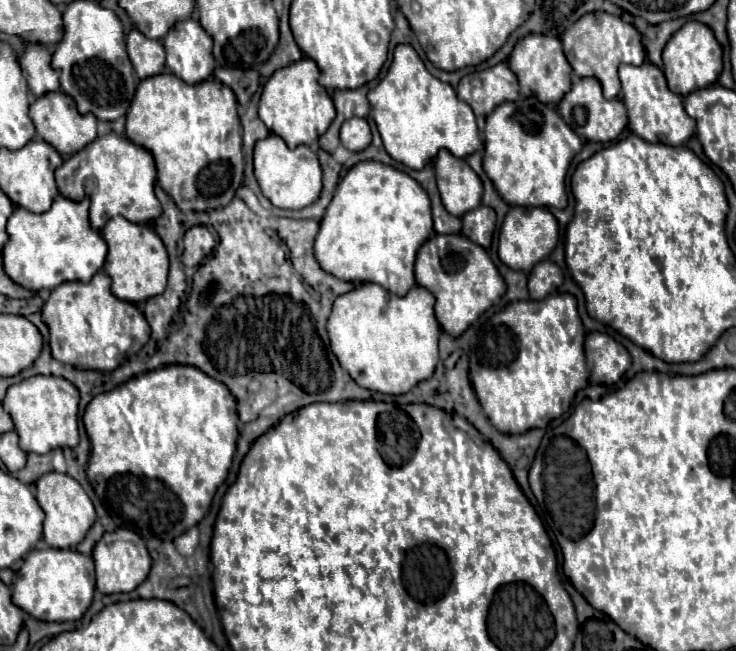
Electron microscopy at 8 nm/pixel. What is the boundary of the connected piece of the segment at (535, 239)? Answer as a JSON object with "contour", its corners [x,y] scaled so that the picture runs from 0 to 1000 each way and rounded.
{"contour":[[[698,316],[685,335],[679,353],[677,393],[696,415],[720,418],[734,399],[739,399],[758,372],[758,338],[742,320],[707,320]]]}

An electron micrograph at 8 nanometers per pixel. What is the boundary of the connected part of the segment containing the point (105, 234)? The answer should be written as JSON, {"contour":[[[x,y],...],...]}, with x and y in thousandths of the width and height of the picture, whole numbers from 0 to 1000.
{"contour":[[[158,332],[147,338],[147,344],[139,350],[136,359],[147,375],[141,418],[152,430],[152,452],[158,458],[188,467],[223,449],[226,430],[228,430],[228,390],[217,363],[212,363],[212,356],[204,347],[179,344]]]}

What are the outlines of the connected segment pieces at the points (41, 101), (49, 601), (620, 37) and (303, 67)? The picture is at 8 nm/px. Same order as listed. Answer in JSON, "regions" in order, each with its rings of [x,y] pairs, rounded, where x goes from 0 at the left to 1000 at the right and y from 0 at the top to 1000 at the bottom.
{"regions":[[[[68,141],[65,147],[49,151],[41,163],[41,181],[49,194],[49,206],[60,218],[71,221],[84,240],[98,240],[101,233],[109,233],[109,227],[130,212],[133,184],[128,178],[109,178],[103,172],[103,160],[98,160],[98,151],[87,147],[84,141]]],[[[43,845],[33,860],[30,873],[22,879],[16,897],[19,928],[35,937],[49,952],[60,955],[92,955],[109,952],[120,931],[125,928],[130,906],[128,863],[103,845]]],[[[823,18],[793,22],[788,31],[783,31],[783,37],[774,40],[774,46],[766,49],[764,68],[777,108],[791,120],[799,120],[799,117],[810,120],[823,151],[837,151],[842,144],[842,123],[840,123],[842,98],[870,101],[878,92],[870,49],[859,37],[851,37],[845,28]]],[[[413,89],[394,98],[391,104],[375,108],[356,135],[353,184],[361,190],[361,197],[370,206],[380,209],[391,221],[391,227],[427,221],[446,200],[446,194],[457,178],[451,151],[432,129],[432,117],[435,117],[435,108],[429,95],[421,89]]]]}

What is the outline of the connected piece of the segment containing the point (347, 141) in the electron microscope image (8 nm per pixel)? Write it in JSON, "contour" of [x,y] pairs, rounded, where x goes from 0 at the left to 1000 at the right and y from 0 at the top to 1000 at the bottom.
{"contour":[[[478,181],[465,190],[462,218],[467,221],[467,227],[478,233],[492,233],[503,221],[503,215],[505,215],[503,194],[495,181]]]}

